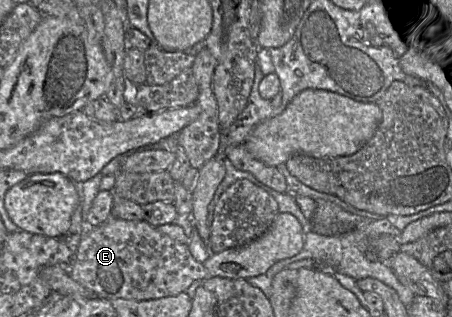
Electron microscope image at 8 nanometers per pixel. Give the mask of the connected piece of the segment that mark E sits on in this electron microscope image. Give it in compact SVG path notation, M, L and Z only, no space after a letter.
M112 215L102 224L86 230L68 270L75 281L108 300L150 300L175 296L186 291L195 280L211 277L203 263L192 256L187 244L178 242L145 220L130 221Z

